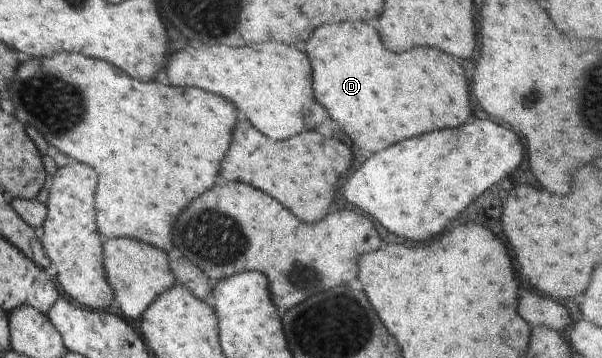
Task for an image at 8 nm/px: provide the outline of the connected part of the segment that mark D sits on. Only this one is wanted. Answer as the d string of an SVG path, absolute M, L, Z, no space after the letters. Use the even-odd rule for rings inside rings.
M346 23L340 27L318 27L306 41L306 55L314 69L314 91L318 93L314 97L350 139L368 153L382 151L392 143L426 131L460 127L470 117L472 107L464 69L454 57L438 49L416 47L398 57L382 45L380 35L370 25ZM422 69L424 75L434 77L428 85L422 79L418 81Z

